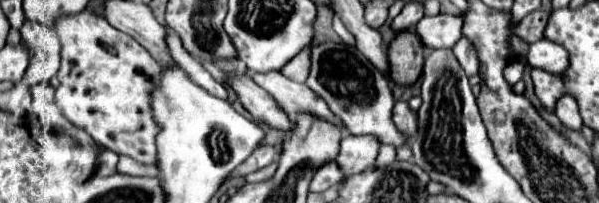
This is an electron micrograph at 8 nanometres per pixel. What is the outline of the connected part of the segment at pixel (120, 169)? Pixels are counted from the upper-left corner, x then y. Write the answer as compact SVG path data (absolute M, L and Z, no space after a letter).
M121 157L117 163L117 173L125 175L153 175L155 177L155 163L153 165L139 165L137 161L131 161L129 157Z

